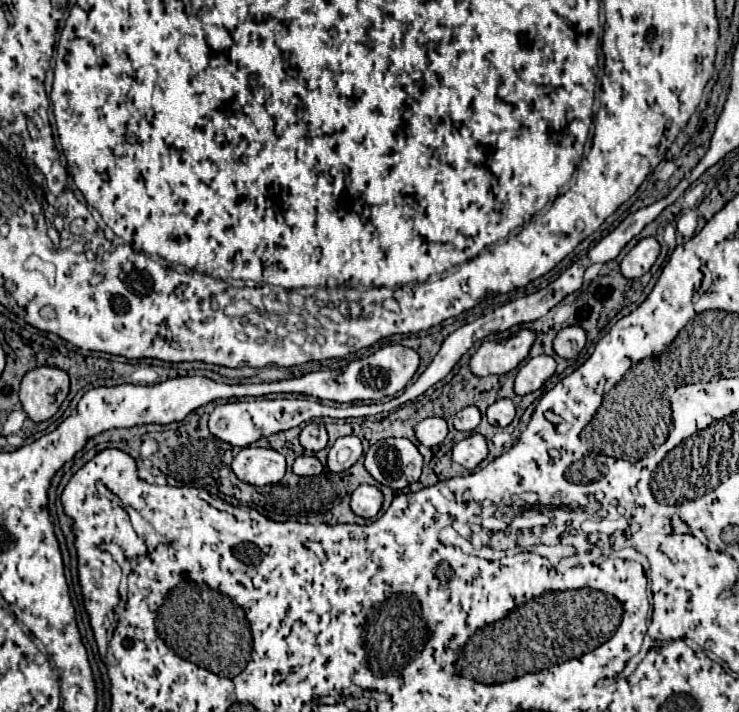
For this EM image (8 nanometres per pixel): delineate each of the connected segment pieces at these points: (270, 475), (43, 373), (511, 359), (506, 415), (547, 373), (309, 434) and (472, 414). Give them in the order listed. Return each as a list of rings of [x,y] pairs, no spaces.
[[[242,448],[232,462],[232,470],[238,480],[252,486],[276,484],[286,474],[286,460],[272,448]]]
[[[34,368],[20,384],[20,402],[34,422],[50,420],[70,392],[70,378],[60,368]]]
[[[520,330],[508,340],[482,342],[482,346],[470,358],[472,374],[490,376],[514,370],[528,356],[534,338],[536,336],[532,330]]]
[[[498,400],[498,402],[494,402],[494,404],[488,408],[488,412],[486,412],[488,422],[490,422],[492,426],[500,426],[500,428],[508,426],[508,424],[514,420],[514,416],[516,416],[516,410],[514,410],[512,400]]]
[[[536,356],[530,358],[516,374],[516,388],[514,392],[518,396],[526,396],[530,392],[536,392],[556,370],[556,362],[550,356]]]
[[[310,422],[300,432],[300,444],[308,452],[320,452],[328,444],[328,434],[322,422]]]
[[[468,406],[454,416],[456,430],[474,430],[480,424],[480,410],[476,406]]]

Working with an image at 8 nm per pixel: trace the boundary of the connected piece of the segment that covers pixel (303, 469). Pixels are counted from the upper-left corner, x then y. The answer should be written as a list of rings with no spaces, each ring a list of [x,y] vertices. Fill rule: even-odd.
[[[298,456],[292,470],[298,476],[318,476],[318,474],[322,474],[324,466],[320,464],[320,460],[316,456]]]

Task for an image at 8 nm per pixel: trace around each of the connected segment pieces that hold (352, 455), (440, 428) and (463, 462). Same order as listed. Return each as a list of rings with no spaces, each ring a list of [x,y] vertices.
[[[344,436],[334,442],[328,454],[328,468],[332,472],[344,472],[362,456],[362,444],[356,436]]]
[[[426,418],[416,426],[416,438],[420,444],[432,448],[438,446],[446,438],[446,422],[444,418]]]
[[[474,434],[462,442],[458,442],[452,448],[452,460],[460,466],[464,466],[466,470],[474,470],[484,458],[488,456],[488,448],[486,448],[486,440],[480,434]]]

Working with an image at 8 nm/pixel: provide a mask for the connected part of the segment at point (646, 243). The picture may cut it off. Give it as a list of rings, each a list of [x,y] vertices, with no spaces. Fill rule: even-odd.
[[[642,238],[620,262],[624,278],[640,278],[646,274],[660,254],[660,244],[656,238]]]

